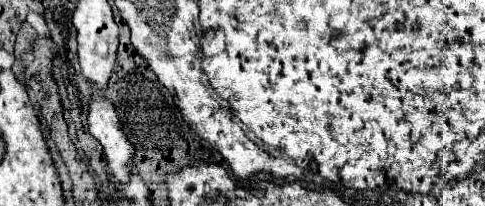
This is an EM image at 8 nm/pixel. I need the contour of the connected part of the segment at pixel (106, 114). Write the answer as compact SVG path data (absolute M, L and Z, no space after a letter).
M100 94L90 96L88 128L90 134L102 144L104 156L116 180L122 184L128 182L128 166L132 168L134 148L128 142L126 134L122 132L122 124L118 120L116 108L112 108L112 104Z

